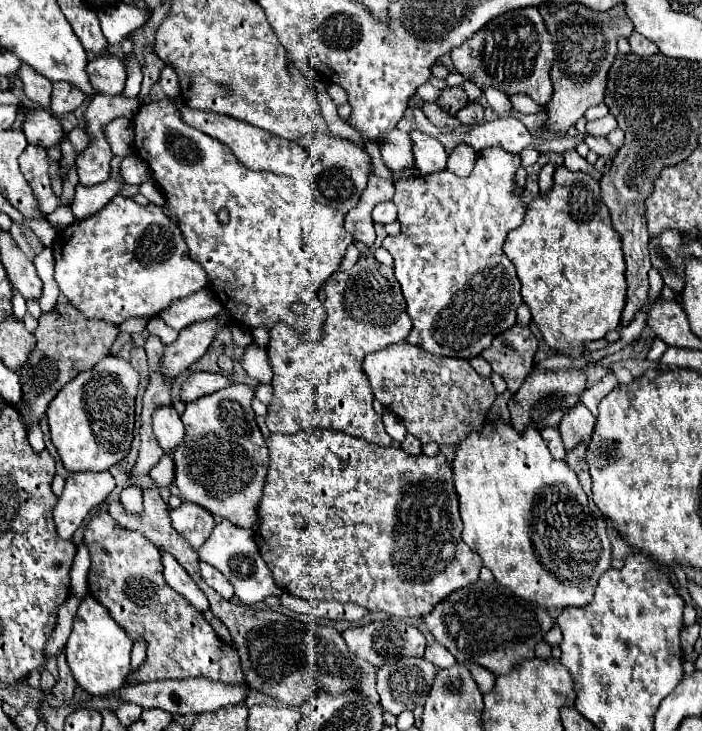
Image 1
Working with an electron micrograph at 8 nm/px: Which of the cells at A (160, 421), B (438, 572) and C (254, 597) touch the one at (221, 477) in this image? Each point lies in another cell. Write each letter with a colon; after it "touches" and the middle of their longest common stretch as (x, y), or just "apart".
A: touches (184, 434)
B: touches (263, 485)
C: touches (237, 524)

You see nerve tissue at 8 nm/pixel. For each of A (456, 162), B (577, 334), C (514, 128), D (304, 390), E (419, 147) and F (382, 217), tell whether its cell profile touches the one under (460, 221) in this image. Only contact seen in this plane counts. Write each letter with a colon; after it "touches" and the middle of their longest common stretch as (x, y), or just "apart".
A: touches (469, 174)
B: touches (510, 259)
C: touches (501, 149)
D: touches (404, 300)
E: touches (433, 173)
F: touches (397, 208)

